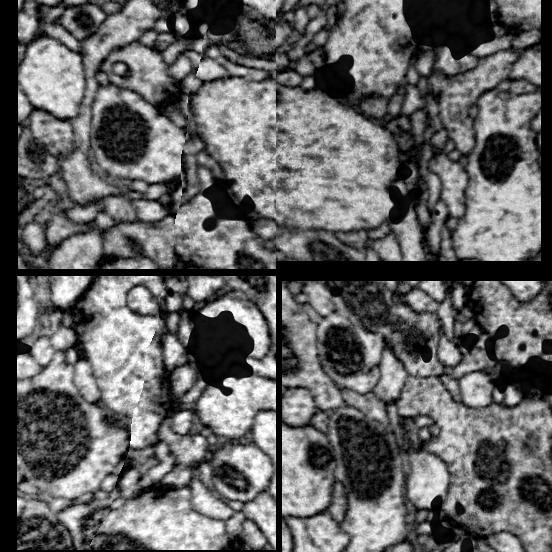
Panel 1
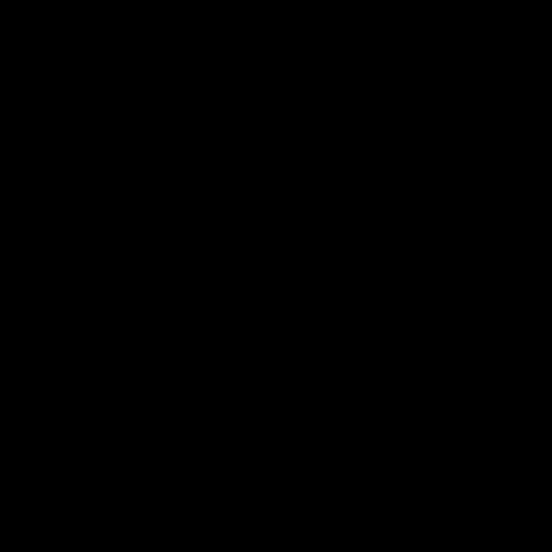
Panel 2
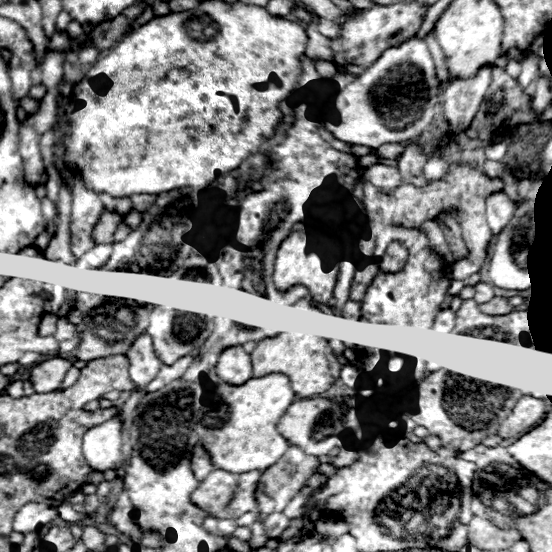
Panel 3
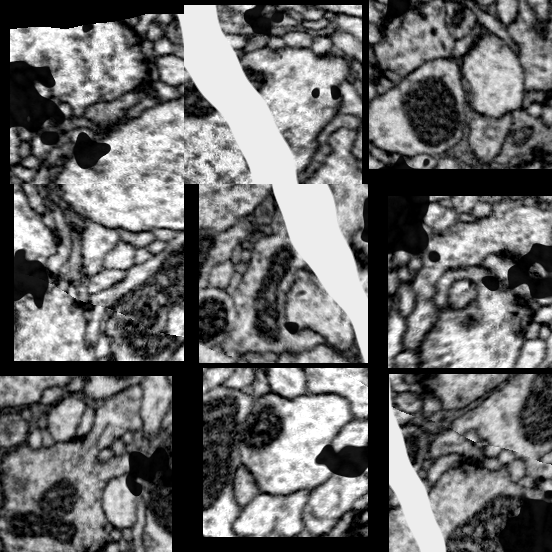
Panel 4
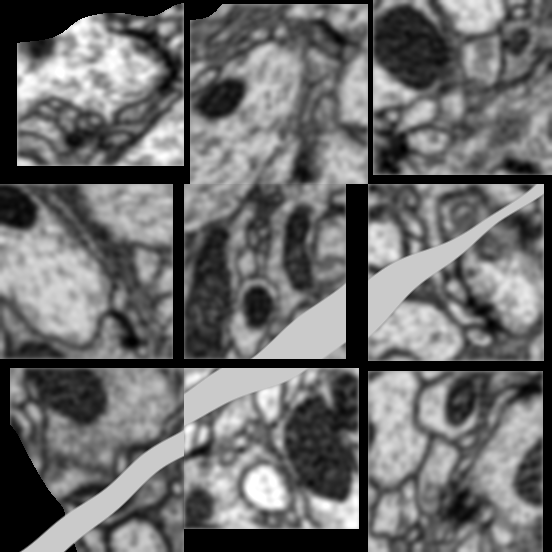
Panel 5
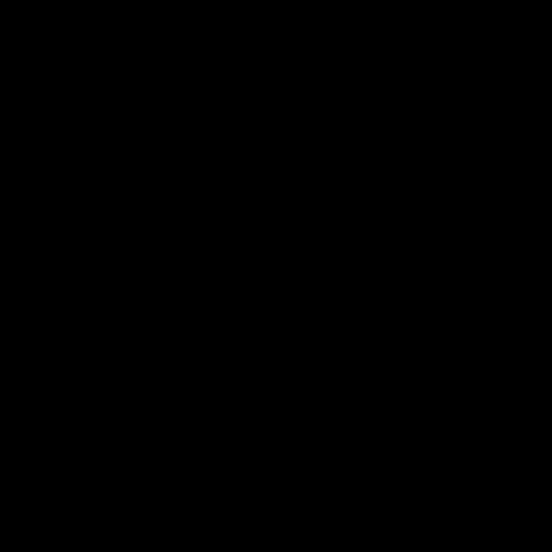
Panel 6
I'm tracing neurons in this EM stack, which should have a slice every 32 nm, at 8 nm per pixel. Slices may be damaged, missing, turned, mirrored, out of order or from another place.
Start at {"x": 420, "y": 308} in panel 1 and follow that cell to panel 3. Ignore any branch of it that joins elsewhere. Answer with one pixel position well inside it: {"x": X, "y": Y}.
{"x": 101, "y": 253}

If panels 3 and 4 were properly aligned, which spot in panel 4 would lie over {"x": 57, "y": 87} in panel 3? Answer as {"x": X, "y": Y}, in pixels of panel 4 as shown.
{"x": 49, "y": 161}

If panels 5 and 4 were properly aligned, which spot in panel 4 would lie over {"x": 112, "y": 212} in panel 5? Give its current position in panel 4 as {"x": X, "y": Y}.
{"x": 82, "y": 193}

